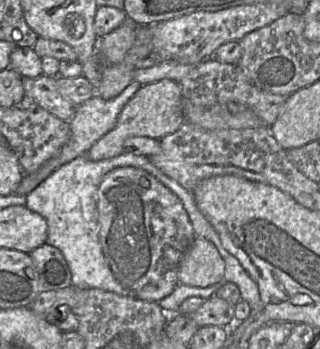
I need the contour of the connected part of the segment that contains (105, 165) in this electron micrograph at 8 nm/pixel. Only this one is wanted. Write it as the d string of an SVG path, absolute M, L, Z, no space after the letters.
M121 153L115 157L100 161L92 161L85 155L80 155L57 168L33 191L26 195L25 206L29 210L40 214L47 221L48 232L46 244L58 248L63 254L69 266L72 285L74 287L81 289L96 288L119 295L133 296L133 292L123 288L115 279L104 257L99 240L97 191L103 178L117 167L135 167L142 169L174 192L183 203L192 223L195 236L203 237L211 241L225 262L225 272L220 282L204 288L179 283L171 294L160 300L160 307L168 315L179 313L179 307L186 298L197 296L206 300L214 295L226 282L233 282L238 286L241 299L248 302L252 309L260 307L261 299L258 284L243 268L239 260L224 248L218 232L199 210L193 192L183 187L176 180L166 176L150 162L147 156L131 153Z

